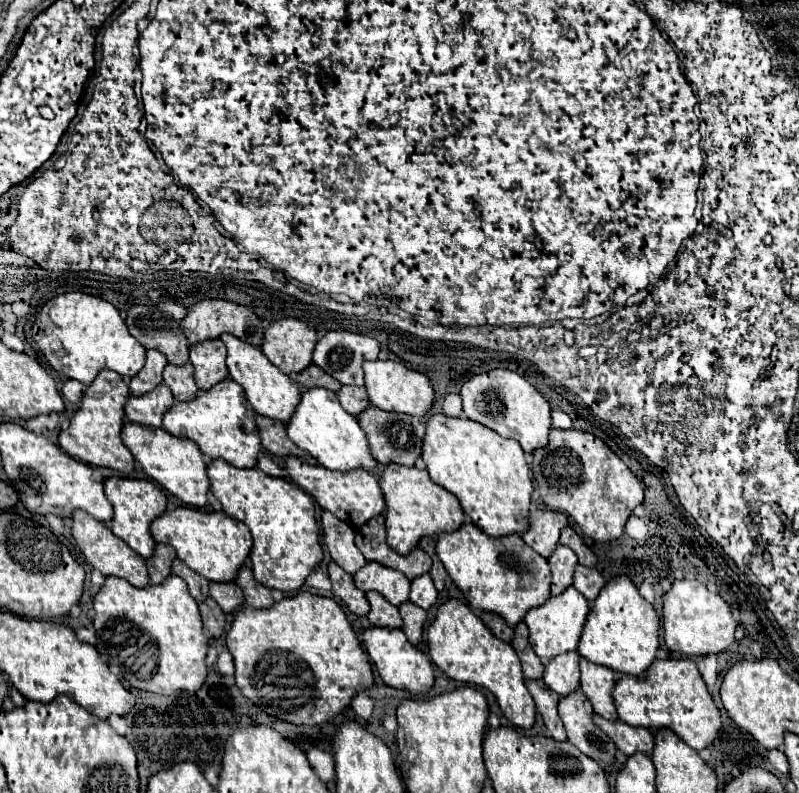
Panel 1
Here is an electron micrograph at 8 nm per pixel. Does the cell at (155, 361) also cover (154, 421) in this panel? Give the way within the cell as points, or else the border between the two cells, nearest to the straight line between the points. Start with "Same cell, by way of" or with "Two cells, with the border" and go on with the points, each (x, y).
Two cells, with the border (131, 394), (134, 394), (135, 396), (144, 396), (144, 393), (152, 392), (152, 389), (155, 389), (160, 383), (163, 382)

